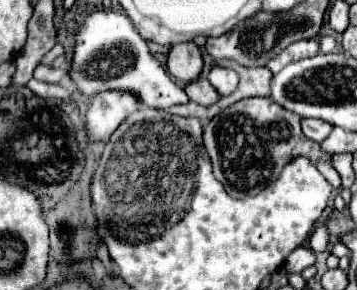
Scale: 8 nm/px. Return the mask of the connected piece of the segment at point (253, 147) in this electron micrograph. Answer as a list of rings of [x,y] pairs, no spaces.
[[[246,98],[222,110],[204,126],[204,148],[210,154],[214,176],[224,184],[232,198],[248,198],[260,194],[296,156],[308,156],[320,174],[334,188],[340,188],[340,174],[332,166],[332,156],[324,152],[320,144],[308,140],[302,134],[300,116],[288,112],[272,98]]]

